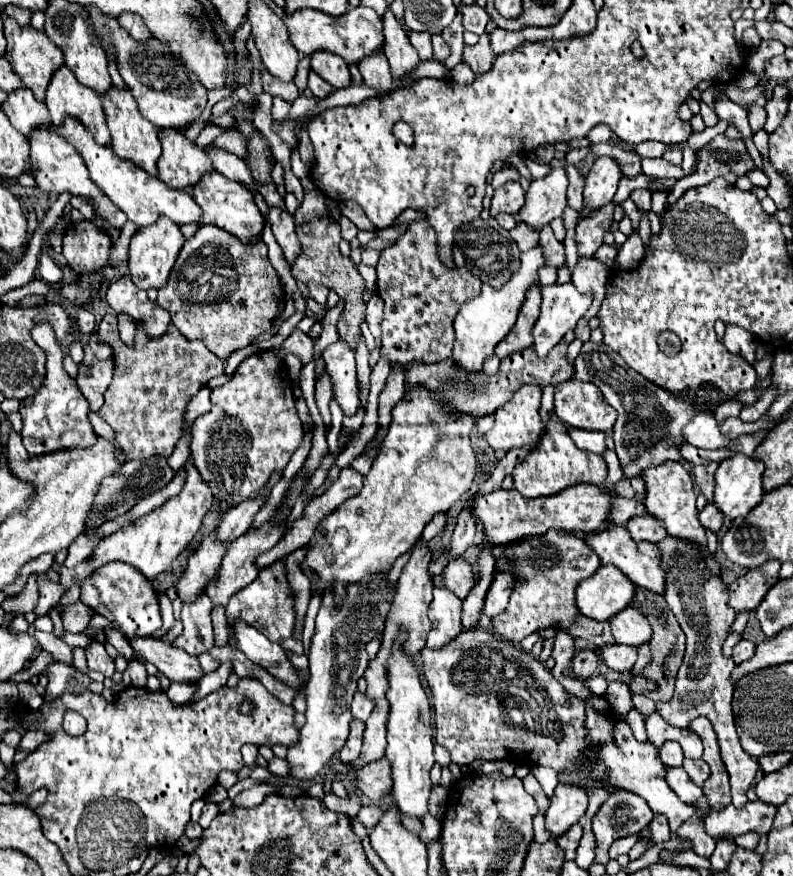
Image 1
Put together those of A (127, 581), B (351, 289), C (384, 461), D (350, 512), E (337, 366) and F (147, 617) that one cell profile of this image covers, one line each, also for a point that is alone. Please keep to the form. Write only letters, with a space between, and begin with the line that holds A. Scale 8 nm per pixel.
A F
B
C D
E

